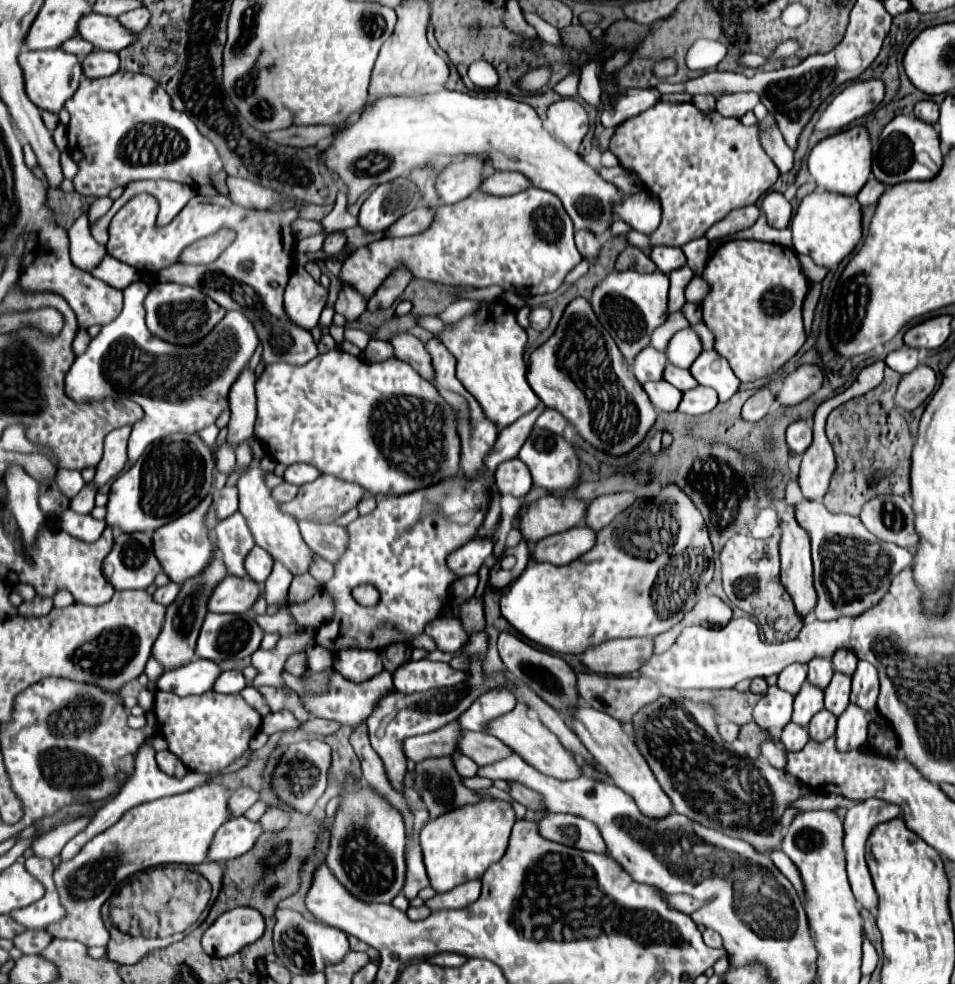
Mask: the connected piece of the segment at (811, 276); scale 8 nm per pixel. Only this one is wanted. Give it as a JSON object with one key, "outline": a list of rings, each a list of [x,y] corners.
{"outline":[[[802,254],[797,255],[802,265],[802,271],[806,275],[807,279],[811,284],[819,283],[825,278],[829,269],[817,266],[813,262],[813,260],[807,255]]]}

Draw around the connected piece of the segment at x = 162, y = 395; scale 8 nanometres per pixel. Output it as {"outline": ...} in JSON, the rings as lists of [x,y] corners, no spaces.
{"outline":[[[136,281],[124,289],[124,309],[118,315],[118,319],[106,325],[90,341],[86,353],[74,361],[74,365],[66,375],[68,397],[76,401],[92,401],[92,399],[120,395],[136,401],[144,409],[144,417],[134,423],[128,441],[128,463],[136,463],[138,457],[144,453],[144,449],[156,439],[162,439],[170,433],[200,433],[204,427],[212,425],[220,417],[220,413],[228,407],[228,391],[258,347],[258,335],[252,323],[248,323],[248,319],[244,319],[244,315],[240,315],[238,311],[228,311],[224,319],[204,339],[192,345],[178,347],[174,343],[158,339],[148,331],[144,323],[142,303],[148,291],[150,287],[142,281]]]}

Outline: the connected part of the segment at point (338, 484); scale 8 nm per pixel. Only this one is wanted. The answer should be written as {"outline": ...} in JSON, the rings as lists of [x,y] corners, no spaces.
{"outline":[[[320,475],[316,481],[300,485],[298,495],[292,501],[280,503],[280,511],[292,515],[296,521],[304,521],[308,517],[296,517],[296,511],[300,509],[298,505],[302,505],[302,509],[316,509],[318,523],[332,523],[340,515],[356,507],[364,495],[366,491],[356,483],[348,483],[330,475]]]}

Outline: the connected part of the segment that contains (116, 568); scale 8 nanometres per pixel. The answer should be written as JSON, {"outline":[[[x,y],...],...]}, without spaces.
{"outline":[[[118,533],[110,555],[102,563],[104,577],[116,591],[146,589],[160,569],[152,551],[152,537],[146,533]]]}

